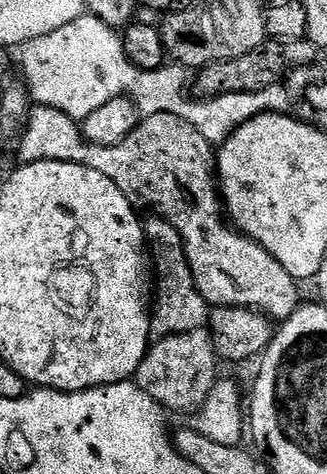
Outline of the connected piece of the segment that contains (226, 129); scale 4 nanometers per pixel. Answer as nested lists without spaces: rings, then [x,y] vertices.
[[[124,43],[120,45],[88,45],[88,59],[70,59],[70,65],[60,65],[60,67],[44,67],[44,75],[32,75],[32,86],[28,88],[30,93],[30,98],[33,100],[37,106],[40,107],[51,107],[52,109],[60,109],[68,117],[72,117],[76,121],[85,121],[85,119],[90,116],[92,113],[96,113],[96,109],[100,109],[100,105],[108,105],[108,101],[113,99],[121,99],[123,97],[129,97],[133,99],[134,104],[137,105],[139,112],[143,116],[155,115],[156,113],[172,113],[173,115],[179,115],[184,121],[191,123],[194,128],[200,132],[211,145],[221,145],[226,142],[226,139],[236,128],[240,125],[244,125],[244,121],[248,121],[252,117],[257,115],[263,115],[265,111],[281,111],[283,113],[289,112],[291,110],[290,98],[286,92],[285,86],[275,85],[264,89],[263,91],[257,91],[256,93],[232,93],[231,95],[221,95],[215,99],[206,99],[203,101],[201,98],[193,97],[190,99],[190,95],[186,92],[186,75],[188,75],[187,68],[181,65],[163,65],[158,67],[154,71],[141,71],[138,68],[134,67],[130,63],[128,56],[125,55],[125,45]]]

